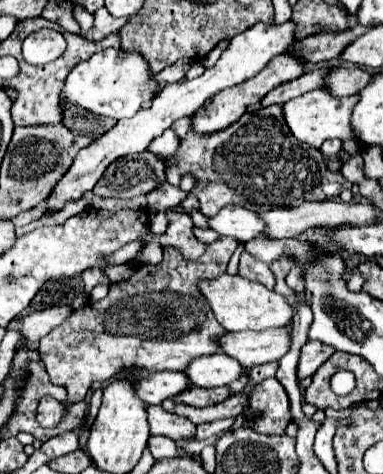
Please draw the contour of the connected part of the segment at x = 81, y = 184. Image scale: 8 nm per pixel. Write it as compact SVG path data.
M286 22L280 26L270 26L270 24L254 24L250 30L234 36L226 50L222 52L222 56L218 58L218 62L212 68L206 68L206 72L194 80L184 80L178 84L168 84L162 88L160 96L154 98L152 106L148 110L138 110L136 116L132 118L122 118L118 120L118 124L108 130L106 134L102 134L100 138L96 138L90 146L82 148L70 170L62 176L62 180L58 180L58 184L54 186L52 194L46 200L46 214L54 214L60 212L64 208L66 202L76 202L80 200L86 192L90 192L94 188L94 184L100 180L102 172L108 168L110 162L114 162L120 156L126 154L138 154L148 150L150 142L154 138L158 138L166 128L172 126L174 120L184 118L184 116L192 116L208 98L212 98L214 94L232 88L248 78L252 78L254 74L258 74L274 56L282 54L290 42L294 40L294 24Z

